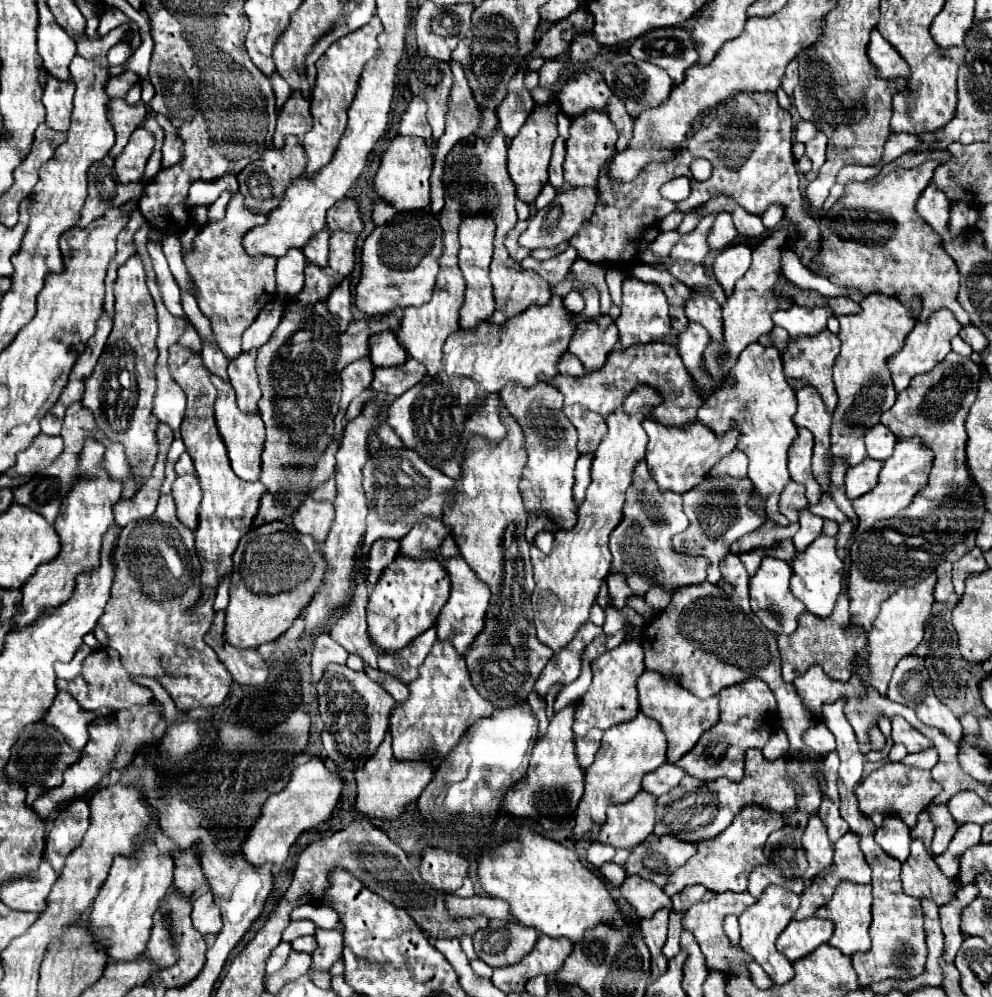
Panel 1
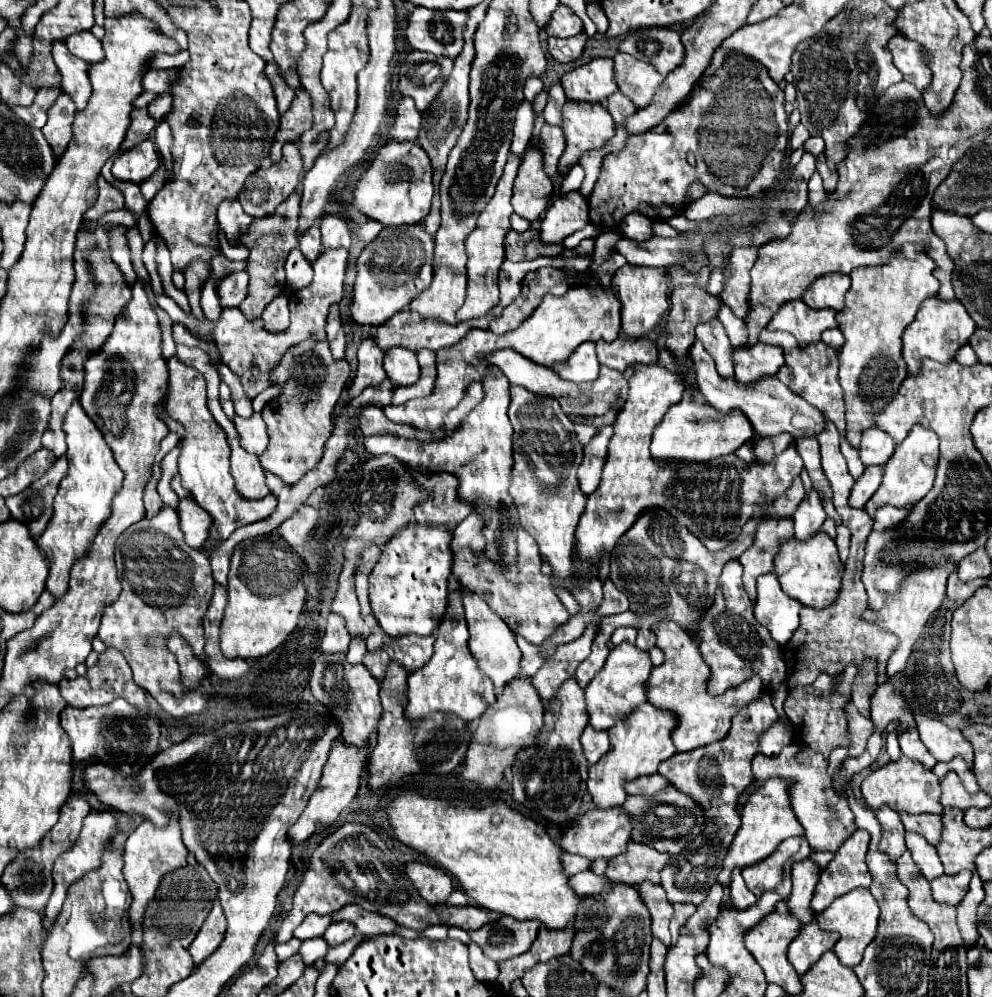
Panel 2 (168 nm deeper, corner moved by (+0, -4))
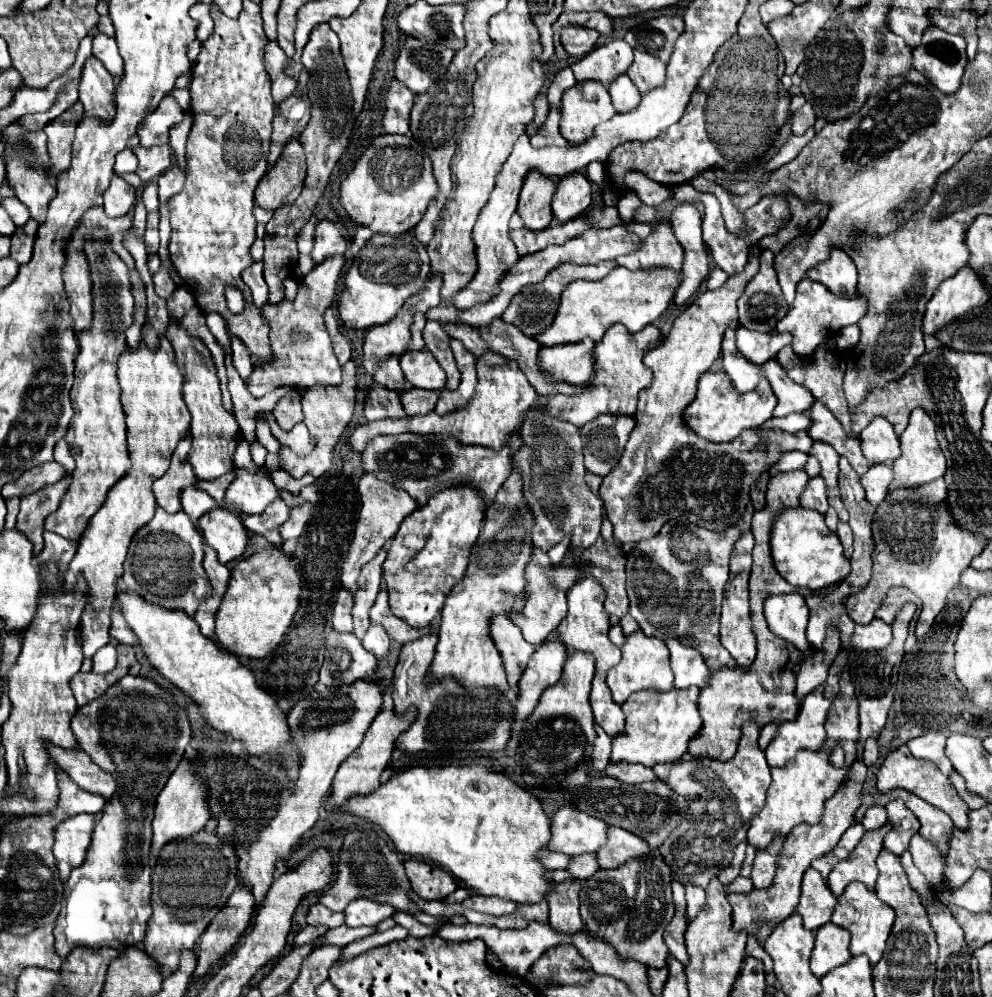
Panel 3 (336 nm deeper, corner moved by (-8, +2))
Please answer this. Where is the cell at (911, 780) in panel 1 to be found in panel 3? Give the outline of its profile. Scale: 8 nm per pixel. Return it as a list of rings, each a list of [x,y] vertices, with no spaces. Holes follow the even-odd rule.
[[[902,744],[900,748],[896,748],[894,752],[890,752],[890,754],[886,756],[886,760],[882,762],[882,766],[880,766],[880,770],[878,770],[878,782],[876,782],[876,784],[878,784],[878,790],[884,792],[884,794],[890,792],[890,790],[894,790],[894,788],[904,788],[904,790],[916,794],[918,798],[930,802],[932,806],[936,806],[936,808],[944,810],[948,816],[952,816],[952,820],[954,820],[954,824],[956,824],[958,830],[966,830],[966,828],[970,826],[970,822],[968,822],[968,806],[966,806],[966,802],[956,794],[956,790],[954,790],[954,786],[950,784],[948,776],[944,776],[944,774],[942,774],[934,764],[930,764],[928,760],[914,758],[914,756],[910,754],[910,750],[908,750],[906,744]]]

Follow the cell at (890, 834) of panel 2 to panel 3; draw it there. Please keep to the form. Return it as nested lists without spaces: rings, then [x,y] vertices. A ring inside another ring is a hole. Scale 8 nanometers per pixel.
[[[892,800],[888,806],[888,822],[892,824],[892,830],[884,836],[884,848],[896,856],[908,850],[910,838],[918,832],[920,822],[918,818],[906,808],[902,800]]]

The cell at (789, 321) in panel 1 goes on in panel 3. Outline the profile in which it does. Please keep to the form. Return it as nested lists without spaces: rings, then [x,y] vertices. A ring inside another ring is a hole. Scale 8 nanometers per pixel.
[[[804,278],[796,288],[796,298],[790,308],[790,312],[778,322],[778,332],[790,332],[792,334],[792,350],[798,356],[810,356],[828,336],[836,334],[844,326],[856,324],[866,314],[866,300],[864,296],[856,294],[856,298],[842,298],[832,294],[826,286],[820,282],[814,282],[810,278]]]

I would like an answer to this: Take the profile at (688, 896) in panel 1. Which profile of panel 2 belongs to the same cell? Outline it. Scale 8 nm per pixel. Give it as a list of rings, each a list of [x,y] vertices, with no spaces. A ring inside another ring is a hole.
[[[762,690],[756,700],[738,708],[738,712],[732,716],[732,728],[726,734],[726,738],[710,746],[674,754],[658,768],[658,772],[664,778],[670,778],[670,784],[674,784],[678,790],[690,794],[698,804],[702,804],[708,816],[708,834],[704,834],[702,838],[696,838],[690,850],[684,850],[682,854],[672,856],[670,866],[662,870],[662,888],[666,890],[670,904],[676,904],[676,902],[698,904],[706,898],[710,886],[716,882],[722,870],[726,850],[740,828],[740,816],[736,814],[738,794],[742,794],[742,790],[750,786],[750,782],[754,782],[750,762],[754,754],[758,754],[760,736],[776,720],[778,720],[778,714],[772,706],[770,694]]]

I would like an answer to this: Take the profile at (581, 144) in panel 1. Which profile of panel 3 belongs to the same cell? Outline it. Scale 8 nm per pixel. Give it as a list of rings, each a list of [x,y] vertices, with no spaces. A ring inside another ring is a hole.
[[[594,80],[576,82],[562,96],[560,132],[570,144],[582,144],[596,124],[610,120],[614,114],[610,94],[602,84]]]

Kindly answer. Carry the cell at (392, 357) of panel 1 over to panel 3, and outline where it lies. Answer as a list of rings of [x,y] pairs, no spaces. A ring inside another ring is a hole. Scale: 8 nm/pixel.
[[[428,350],[404,352],[400,356],[400,366],[406,380],[416,388],[434,390],[434,392],[446,388],[446,372],[440,368],[440,364],[434,360],[434,356]]]

